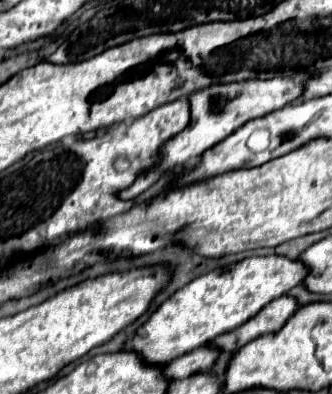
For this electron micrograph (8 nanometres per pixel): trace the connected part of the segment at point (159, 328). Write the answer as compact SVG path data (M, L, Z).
M253 256L217 268L167 298L137 330L135 338L127 342L125 350L135 350L153 364L169 364L177 356L213 342L215 336L239 328L269 302L303 284L307 272L309 270L301 260L289 260L285 256Z

